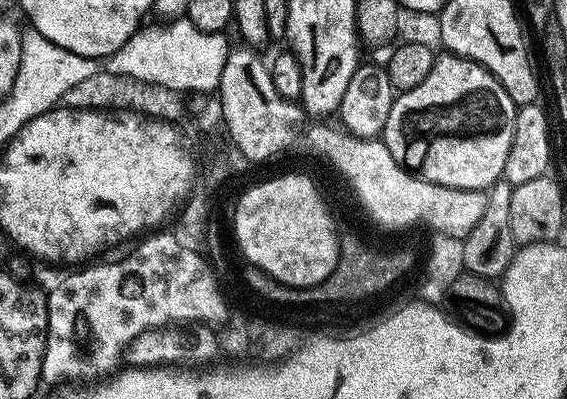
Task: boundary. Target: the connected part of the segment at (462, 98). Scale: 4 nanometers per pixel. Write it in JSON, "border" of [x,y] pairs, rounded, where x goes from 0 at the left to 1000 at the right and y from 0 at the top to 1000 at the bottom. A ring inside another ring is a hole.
{"border":[[[781,133],[735,223],[695,241],[672,346],[713,424],[737,431],[750,454],[850,479],[887,446],[891,393],[905,363],[910,276],[898,233],[848,160]]]}

